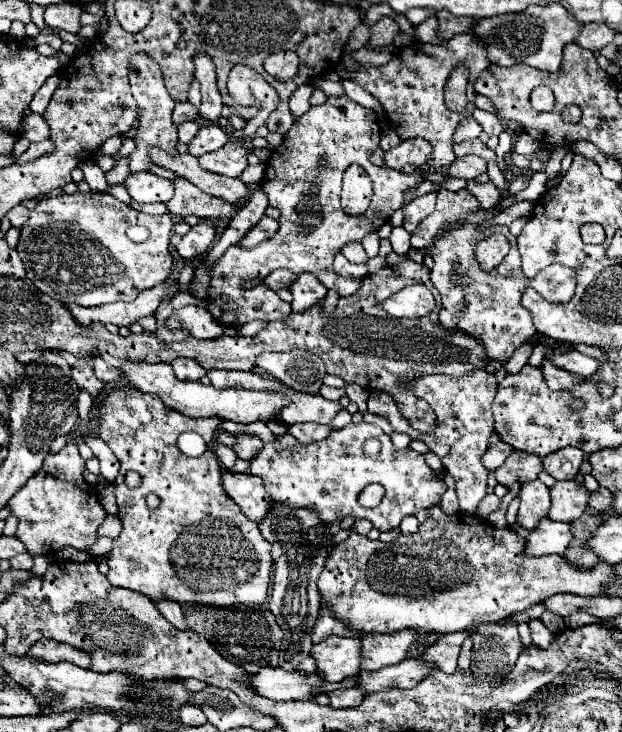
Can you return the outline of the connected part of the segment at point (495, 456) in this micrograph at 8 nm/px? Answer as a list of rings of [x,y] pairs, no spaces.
[[[500,441],[498,445],[494,445],[494,447],[488,449],[488,453],[486,453],[486,457],[484,457],[484,465],[486,465],[490,471],[494,471],[496,467],[500,467],[500,465],[508,459],[510,453],[512,453],[512,447],[506,445],[504,441]]]

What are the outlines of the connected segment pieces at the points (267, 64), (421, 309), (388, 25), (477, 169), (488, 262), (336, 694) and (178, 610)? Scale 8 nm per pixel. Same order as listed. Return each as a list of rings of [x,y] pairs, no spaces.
[[[280,51],[280,53],[272,53],[266,61],[264,61],[264,69],[266,73],[270,73],[276,79],[290,79],[296,75],[298,71],[298,57],[292,51]]]
[[[424,285],[404,287],[380,303],[392,317],[426,317],[434,309],[434,297]]]
[[[382,17],[378,23],[372,25],[372,37],[370,37],[368,45],[376,47],[376,49],[380,49],[384,45],[390,45],[396,39],[398,33],[400,33],[398,23],[392,17]]]
[[[466,155],[456,159],[450,167],[448,167],[448,175],[450,177],[462,177],[462,179],[476,179],[478,175],[486,173],[488,169],[488,161],[478,157],[478,155]]]
[[[490,235],[486,237],[482,243],[476,245],[476,259],[480,261],[482,269],[494,269],[496,265],[500,265],[500,261],[504,259],[504,255],[508,253],[508,241],[504,235]]]
[[[338,689],[328,693],[330,697],[330,707],[332,709],[344,709],[344,707],[354,707],[360,705],[364,699],[364,691],[362,689]]]
[[[162,601],[158,605],[158,611],[176,627],[176,629],[188,629],[188,623],[184,621],[184,609],[182,605],[174,603],[174,601]]]

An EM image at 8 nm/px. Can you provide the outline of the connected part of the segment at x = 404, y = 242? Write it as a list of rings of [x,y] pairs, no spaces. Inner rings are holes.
[[[394,227],[392,235],[390,235],[390,243],[392,243],[394,253],[406,255],[410,249],[410,233],[404,227]]]

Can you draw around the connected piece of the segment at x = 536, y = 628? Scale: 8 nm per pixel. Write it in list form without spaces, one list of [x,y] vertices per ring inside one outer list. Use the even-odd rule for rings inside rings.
[[[530,619],[528,625],[532,631],[532,643],[536,643],[538,647],[548,647],[552,641],[552,633],[548,631],[548,627],[540,619]]]

